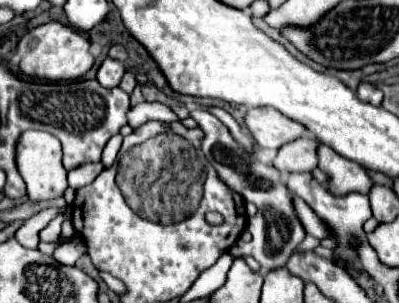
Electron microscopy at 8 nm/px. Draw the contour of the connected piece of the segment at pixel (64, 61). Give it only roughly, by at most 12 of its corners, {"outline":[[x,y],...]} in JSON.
{"outline":[[61,22],[21,38],[21,70],[49,82],[91,70],[91,42]]}

